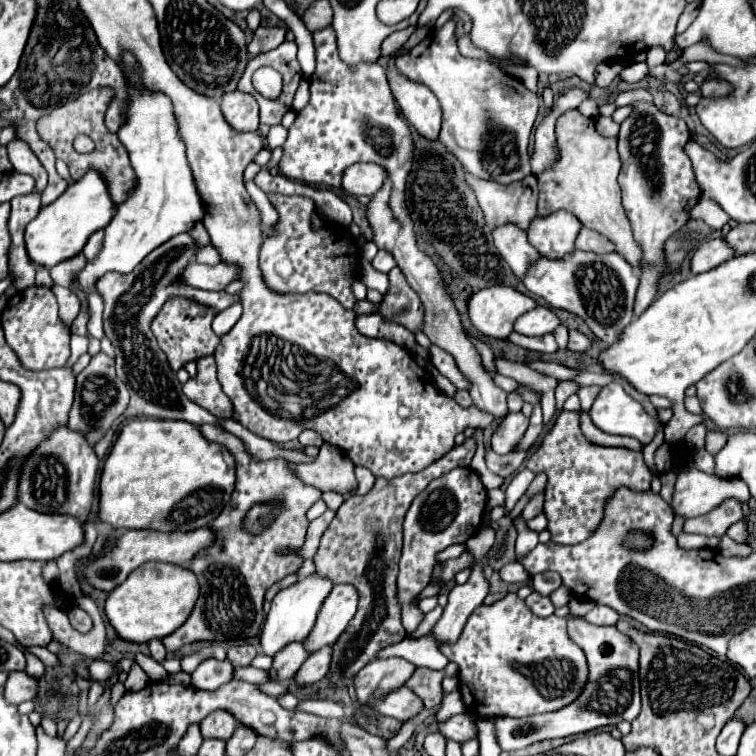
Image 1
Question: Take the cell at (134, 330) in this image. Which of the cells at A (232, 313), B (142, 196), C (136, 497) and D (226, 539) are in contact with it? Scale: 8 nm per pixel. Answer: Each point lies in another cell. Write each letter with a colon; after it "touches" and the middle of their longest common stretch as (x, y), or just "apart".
A: touches (228, 306)
B: touches (140, 262)
C: touches (162, 419)
D: touches (209, 423)

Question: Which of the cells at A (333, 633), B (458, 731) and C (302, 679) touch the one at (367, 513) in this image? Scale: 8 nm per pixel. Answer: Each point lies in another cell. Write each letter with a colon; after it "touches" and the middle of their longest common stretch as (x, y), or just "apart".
A: touches (356, 607)
B: apart
C: touches (331, 659)

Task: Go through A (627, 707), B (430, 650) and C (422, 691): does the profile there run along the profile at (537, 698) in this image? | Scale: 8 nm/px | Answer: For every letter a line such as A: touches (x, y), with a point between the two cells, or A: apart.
A: touches (577, 695)
B: touches (444, 654)
C: touches (457, 666)

